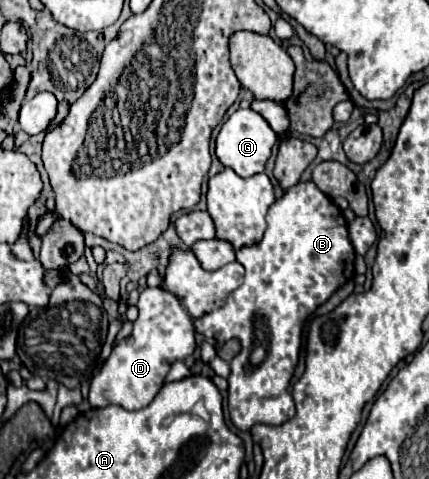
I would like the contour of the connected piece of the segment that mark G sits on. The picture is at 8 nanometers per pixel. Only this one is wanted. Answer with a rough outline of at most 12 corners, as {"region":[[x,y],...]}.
{"region":[[254,109],[220,129],[216,155],[240,177],[264,171],[278,135]]}

